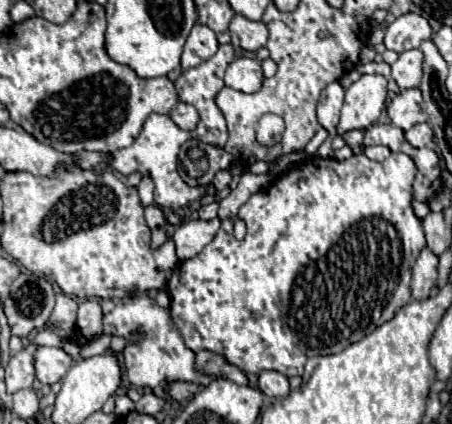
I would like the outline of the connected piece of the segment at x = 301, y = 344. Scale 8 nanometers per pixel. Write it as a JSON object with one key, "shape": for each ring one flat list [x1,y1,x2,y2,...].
{"shape":[[392,152,390,158,384,162,374,162,368,160,364,154,354,154,348,160,334,160,334,158,318,158,318,156,308,156,296,166,290,166,290,170,282,172,276,176,264,190,252,194,246,204,238,210,236,218,246,222,246,236,244,240,234,238,234,220,236,218,226,218,222,220,220,230,216,232,214,240,194,258,190,260,180,260,178,266,172,272,172,278,166,286,166,292,170,296,170,312,172,320,178,326,184,344,192,352,208,350,214,354,220,354,226,358,226,362,234,364,240,368,244,374,258,374,262,370,276,370,282,372,284,376,296,376,304,374,304,364,308,356,312,354,338,354,346,346,362,340,370,332,374,332,380,324,390,320,402,306,410,302,410,272,412,264,416,262,420,250,426,246,422,222,416,218,412,210,412,184,416,176,416,164,408,154,402,152]]}

